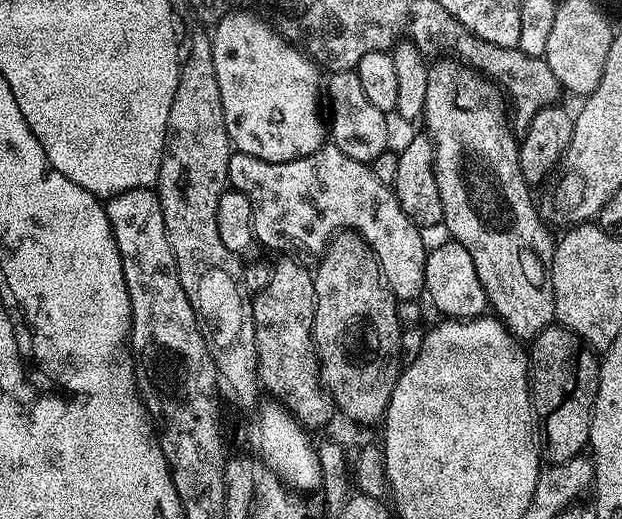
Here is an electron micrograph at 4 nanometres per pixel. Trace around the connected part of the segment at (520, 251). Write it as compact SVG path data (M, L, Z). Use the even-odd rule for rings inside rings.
M452 60L441 61L444 62L441 66L429 69L422 117L423 124L428 125L426 133L436 147L438 196L442 196L444 213L442 226L452 233L449 234L451 241L462 244L462 248L470 252L470 260L474 260L474 268L478 268L478 280L482 280L491 313L504 323L514 337L533 340L553 325L556 316L550 266L545 259L544 262L540 259L536 251L549 249L549 227L534 201L534 194L532 198L528 191L531 190L530 184L522 176L518 138L509 119L508 122L504 119L497 87L473 69L448 61Z

